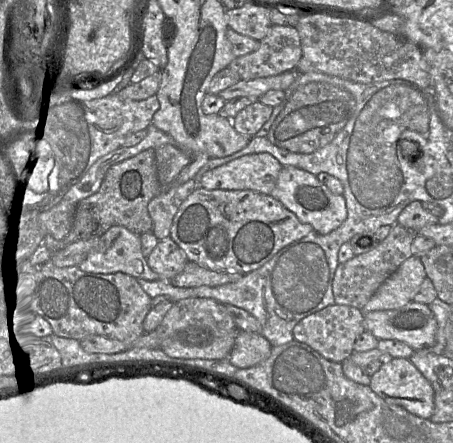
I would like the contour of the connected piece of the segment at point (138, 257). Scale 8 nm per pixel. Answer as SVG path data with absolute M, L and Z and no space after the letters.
M112 226L99 239L97 246L78 266L95 274L125 273L137 280L161 279L149 266L142 253L140 235L123 226Z

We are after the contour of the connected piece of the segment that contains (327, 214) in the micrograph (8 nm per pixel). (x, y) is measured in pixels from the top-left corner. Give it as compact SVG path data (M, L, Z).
M292 165L283 166L270 195L293 212L301 222L310 224L316 232L323 235L338 228L347 218L343 195L332 193L316 175Z

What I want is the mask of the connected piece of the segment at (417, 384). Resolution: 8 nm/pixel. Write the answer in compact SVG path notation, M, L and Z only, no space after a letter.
M408 358L384 362L371 376L369 387L387 403L430 419L434 412L435 390Z

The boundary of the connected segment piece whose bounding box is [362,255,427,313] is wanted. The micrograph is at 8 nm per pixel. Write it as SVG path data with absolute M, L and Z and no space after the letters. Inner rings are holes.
M410 256L379 287L362 312L394 310L413 302L414 295L426 277L420 257Z

